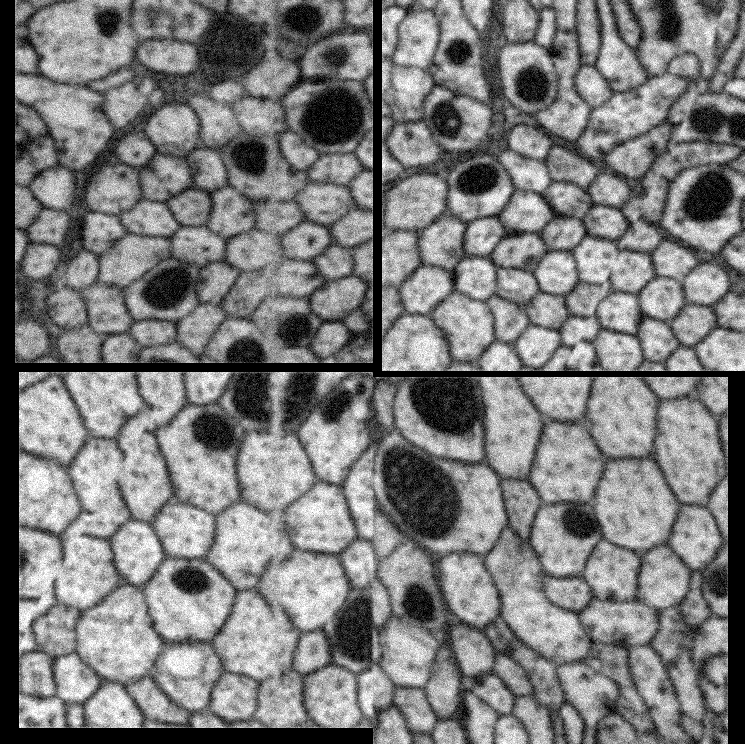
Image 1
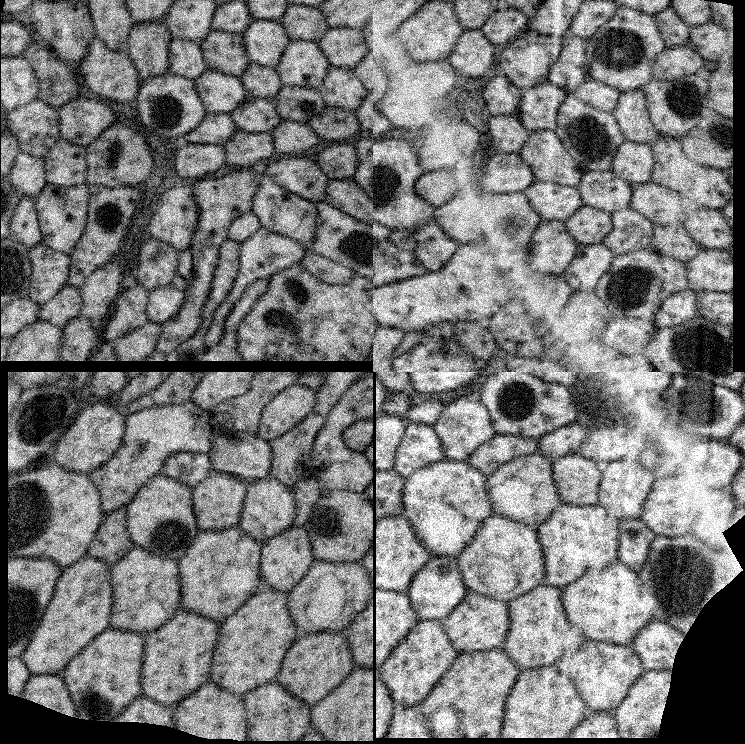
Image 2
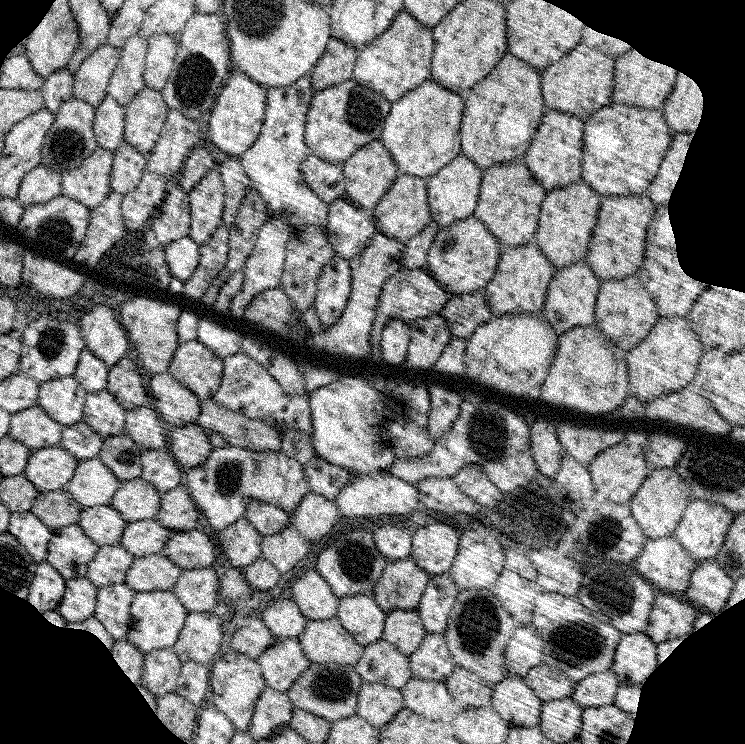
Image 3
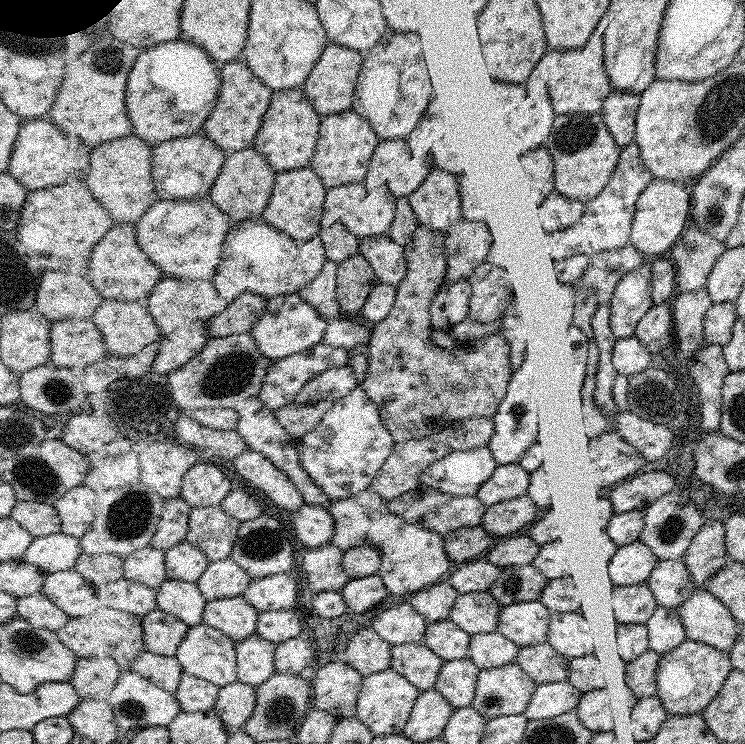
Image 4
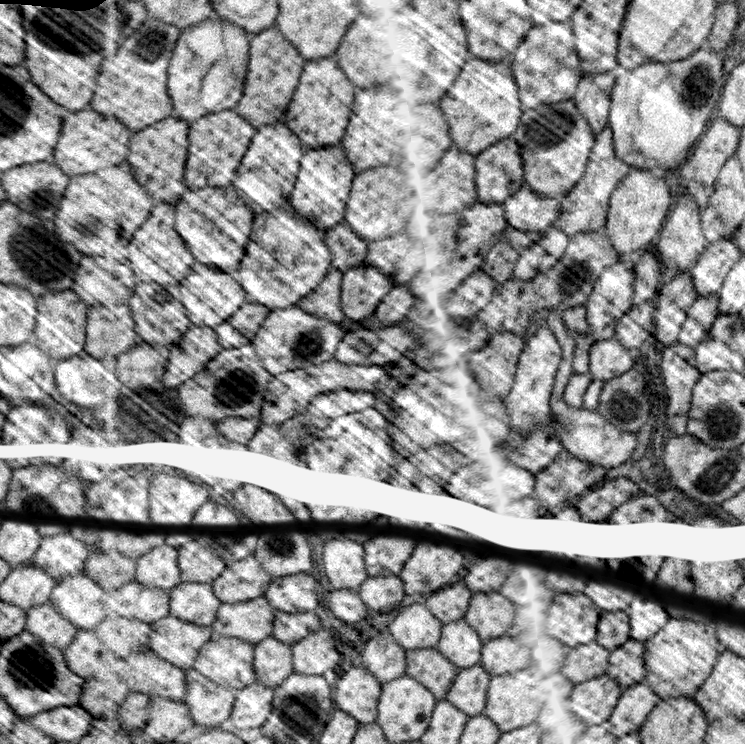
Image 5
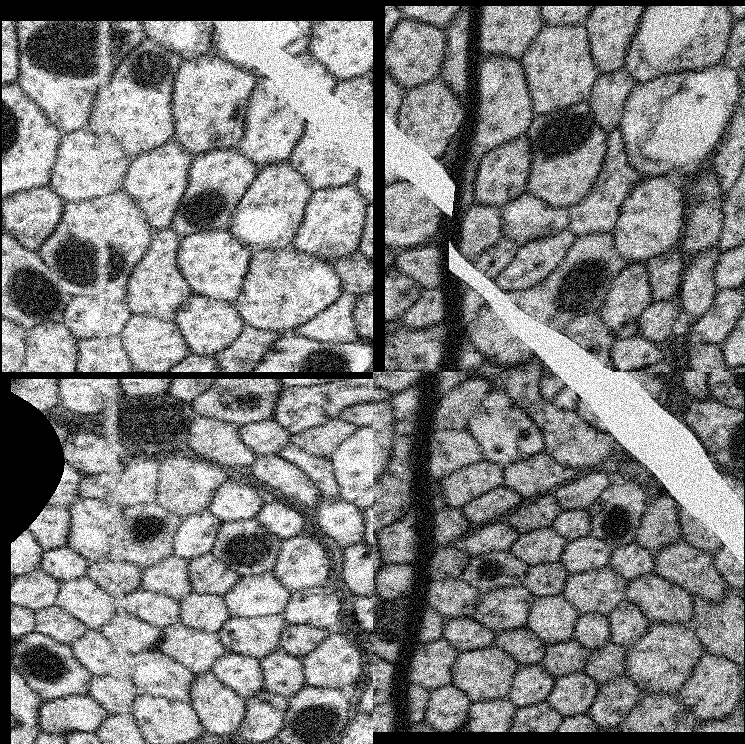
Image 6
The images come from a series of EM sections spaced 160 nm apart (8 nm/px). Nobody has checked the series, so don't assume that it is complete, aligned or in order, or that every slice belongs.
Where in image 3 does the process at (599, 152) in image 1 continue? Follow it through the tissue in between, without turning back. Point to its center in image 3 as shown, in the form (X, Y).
(198, 371)

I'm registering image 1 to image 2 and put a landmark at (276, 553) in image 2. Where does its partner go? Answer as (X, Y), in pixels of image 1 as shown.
(681, 536)

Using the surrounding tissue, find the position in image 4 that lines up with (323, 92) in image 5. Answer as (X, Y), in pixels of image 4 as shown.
(297, 117)

